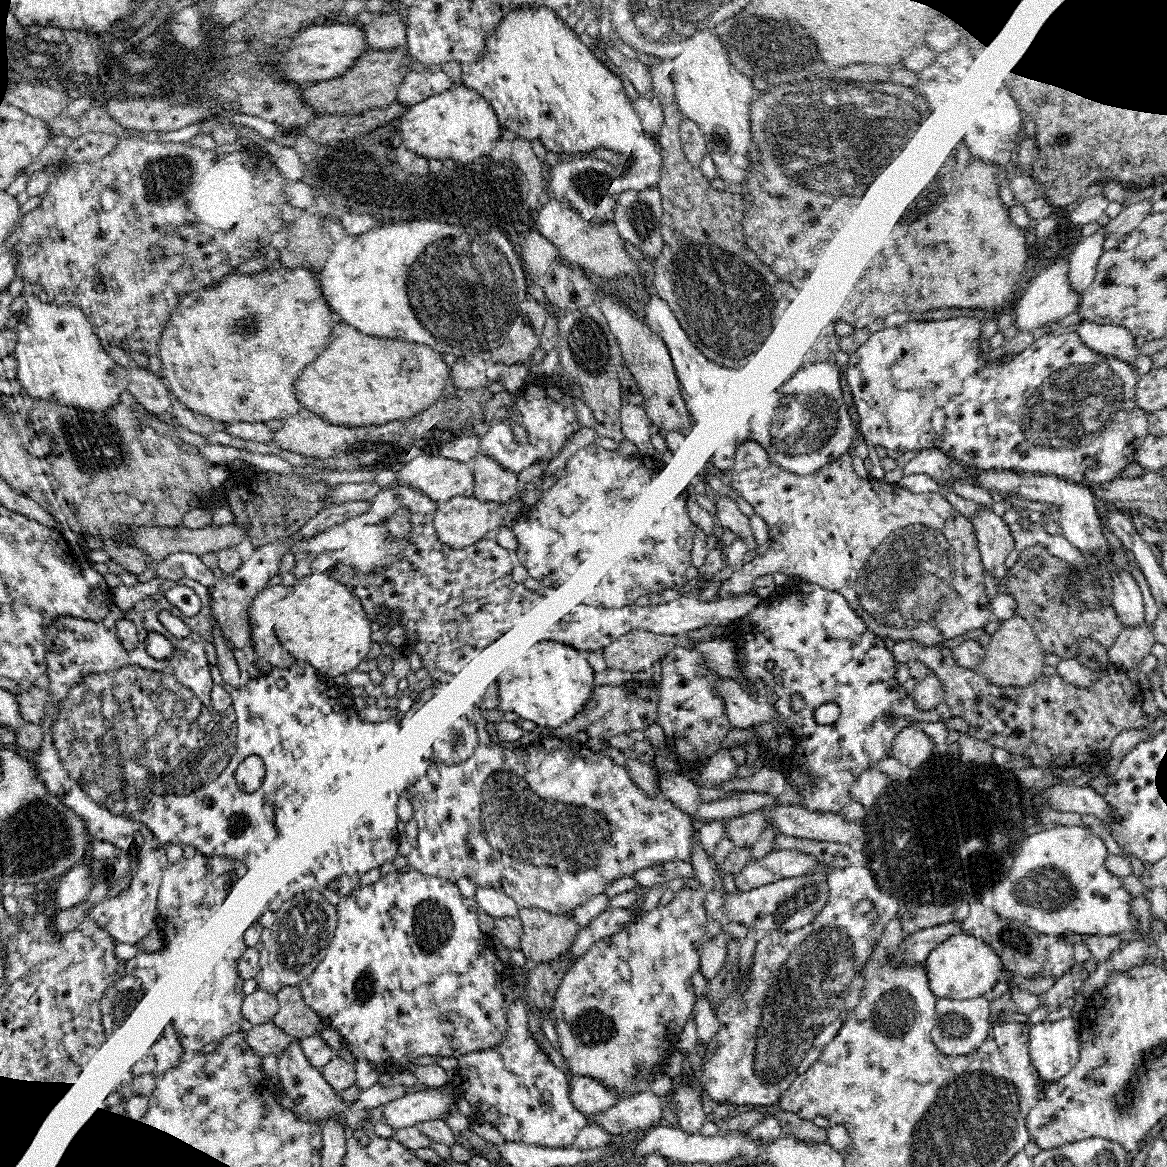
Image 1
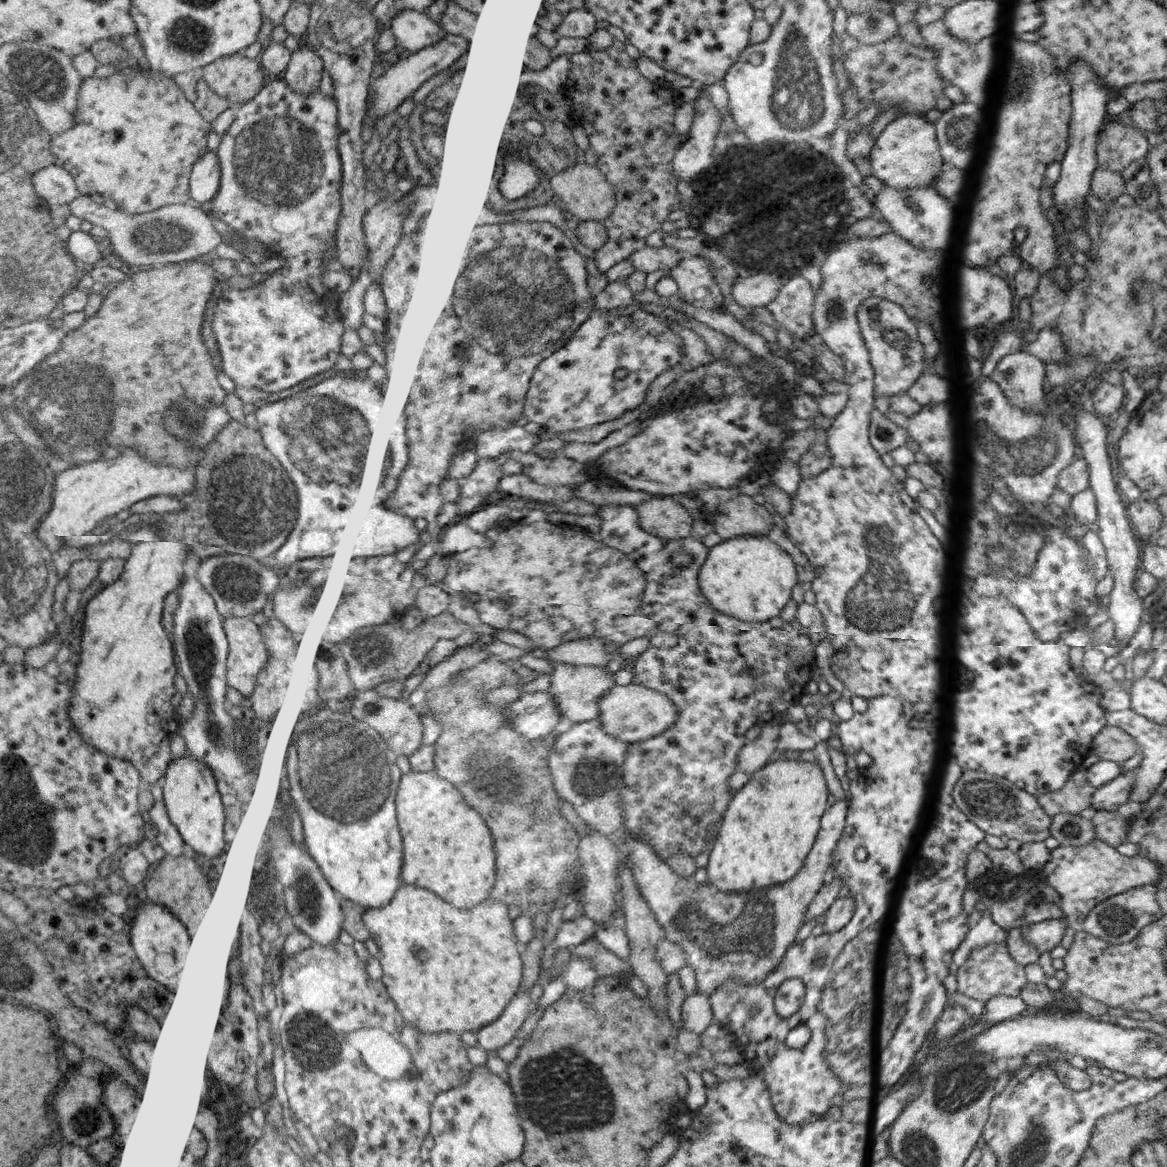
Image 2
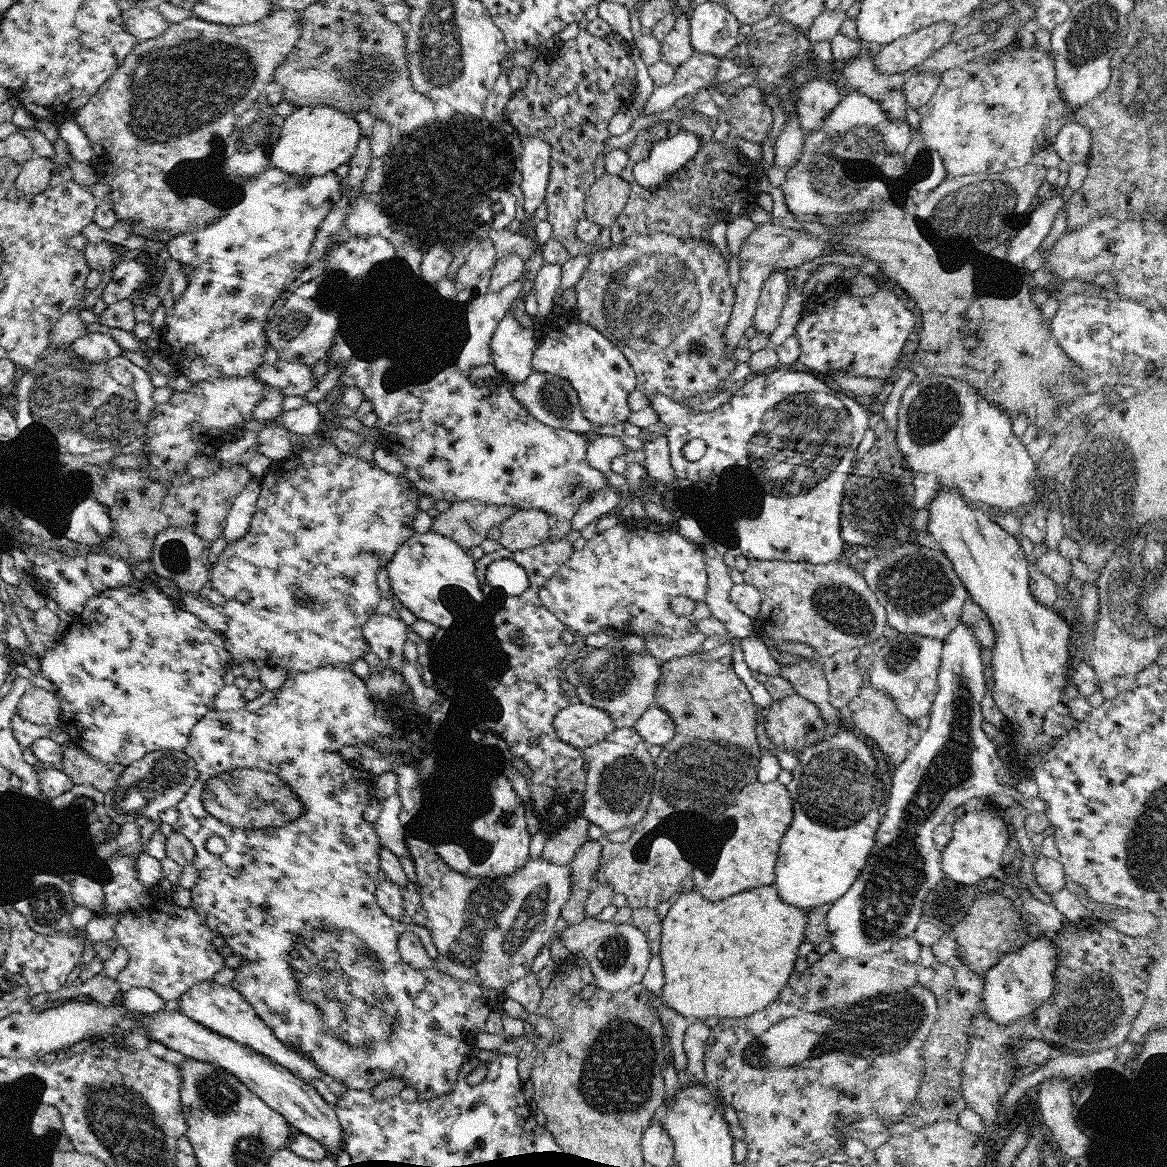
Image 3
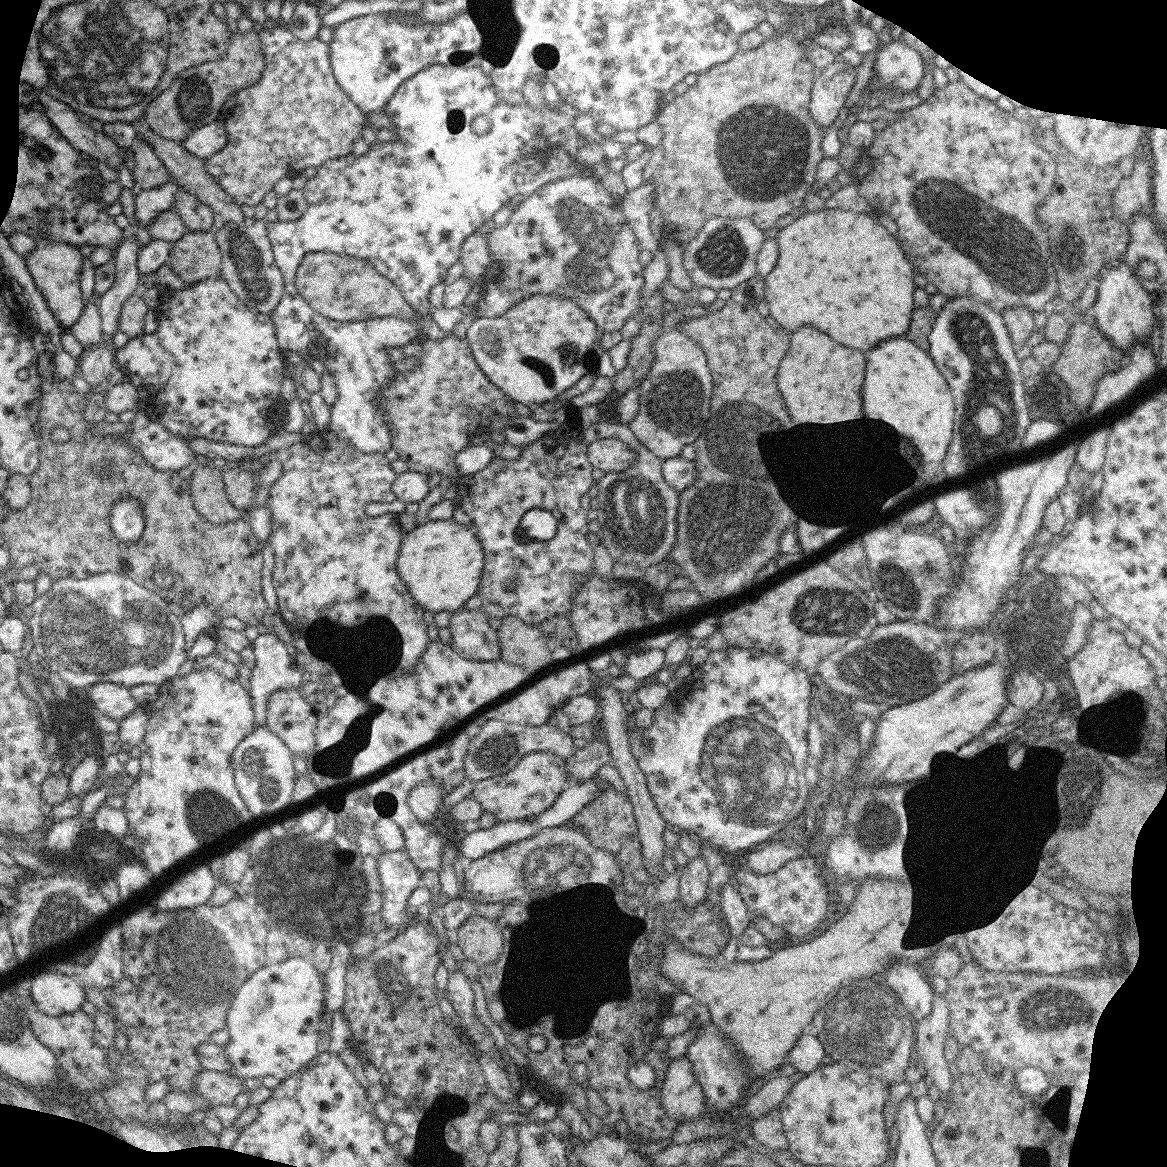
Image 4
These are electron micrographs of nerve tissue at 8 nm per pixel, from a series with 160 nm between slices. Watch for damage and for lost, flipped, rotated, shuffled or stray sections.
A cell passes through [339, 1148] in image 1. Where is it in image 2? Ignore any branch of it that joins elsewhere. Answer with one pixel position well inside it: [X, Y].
[1161, 744]

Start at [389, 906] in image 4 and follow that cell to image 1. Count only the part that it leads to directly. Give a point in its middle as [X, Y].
[1082, 801]

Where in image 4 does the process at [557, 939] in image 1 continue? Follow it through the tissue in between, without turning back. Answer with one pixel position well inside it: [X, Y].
[206, 484]

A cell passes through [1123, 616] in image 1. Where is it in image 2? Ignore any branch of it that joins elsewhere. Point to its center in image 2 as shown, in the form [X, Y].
[389, 92]

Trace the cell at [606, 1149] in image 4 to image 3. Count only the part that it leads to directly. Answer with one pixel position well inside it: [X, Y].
[805, 3]

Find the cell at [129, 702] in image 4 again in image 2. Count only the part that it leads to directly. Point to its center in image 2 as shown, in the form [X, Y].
[1022, 377]

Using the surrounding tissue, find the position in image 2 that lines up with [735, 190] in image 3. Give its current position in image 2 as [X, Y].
[386, 165]

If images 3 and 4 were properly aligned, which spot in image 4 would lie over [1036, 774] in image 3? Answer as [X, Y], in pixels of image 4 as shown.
[1068, 528]

